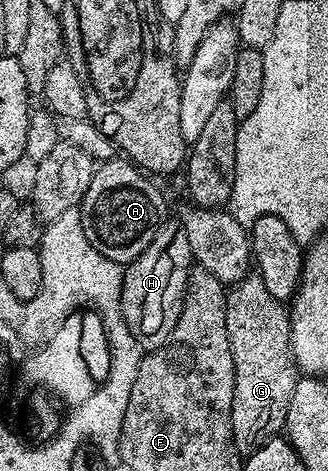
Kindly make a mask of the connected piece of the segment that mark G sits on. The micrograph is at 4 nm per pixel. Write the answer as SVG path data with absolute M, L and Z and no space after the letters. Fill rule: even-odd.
M251 273L229 288L226 297L228 337L232 345L234 366L234 392L232 393L232 437L239 455L256 453L269 439L275 438L285 428L288 417L288 401L292 401L292 389L296 389L300 372L294 365L290 348L290 316L287 308L264 285L256 273Z

